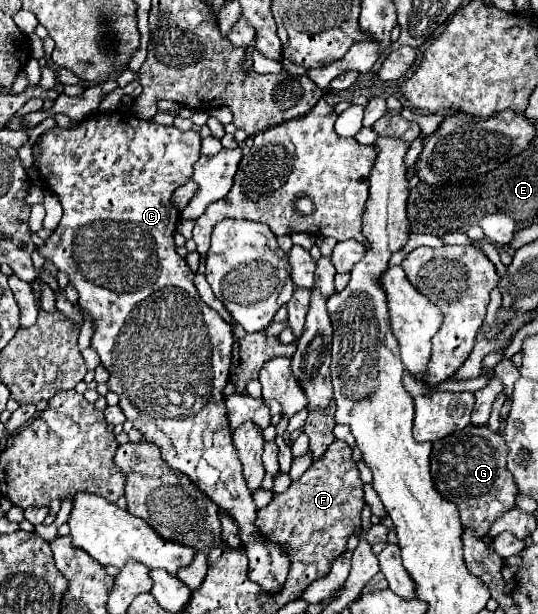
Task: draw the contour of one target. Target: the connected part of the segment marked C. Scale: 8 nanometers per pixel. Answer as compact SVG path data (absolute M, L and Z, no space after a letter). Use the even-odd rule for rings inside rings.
M113 112L113 114L101 114L101 116L91 116L89 120L83 120L79 124L75 124L73 128L61 128L61 126L53 126L51 130L43 132L37 142L33 144L33 156L35 156L35 164L39 170L41 180L47 184L47 188L57 194L61 206L63 206L63 218L59 222L59 226L51 232L51 236L45 240L43 246L37 248L37 252L53 262L59 272L65 272L69 276L69 284L77 290L79 294L79 306L83 310L87 310L87 314L91 314L93 324L95 324L95 332L91 336L91 348L99 354L101 364L107 368L109 372L109 390L113 390L119 396L119 406L123 408L127 420L133 422L133 426L143 434L143 438L147 442L153 442L159 446L163 460L177 472L185 474L191 478L191 482L203 492L207 494L221 512L229 514L237 528L239 528L239 538L243 542L245 554L249 558L249 580L259 584L267 594L277 594L287 578L289 572L289 558L287 554L281 550L281 546L273 544L271 540L267 540L259 528L255 526L255 518L257 518L257 508L253 504L253 496L247 490L247 484L241 476L241 464L239 458L235 456L235 448L231 442L231 430L227 424L227 414L223 408L223 388L229 382L229 364L231 364L231 344L233 344L233 334L231 334L231 324L227 324L215 310L211 310L199 296L195 284L193 284L193 272L189 270L187 262L175 252L175 242L173 242L173 232L175 232L175 224L179 222L179 210L173 206L171 202L171 194L177 186L183 186L187 180L191 180L193 176L193 164L199 160L201 156L201 136L195 130L179 130L175 126L161 126L155 124L151 120L141 120L135 114L129 112Z

